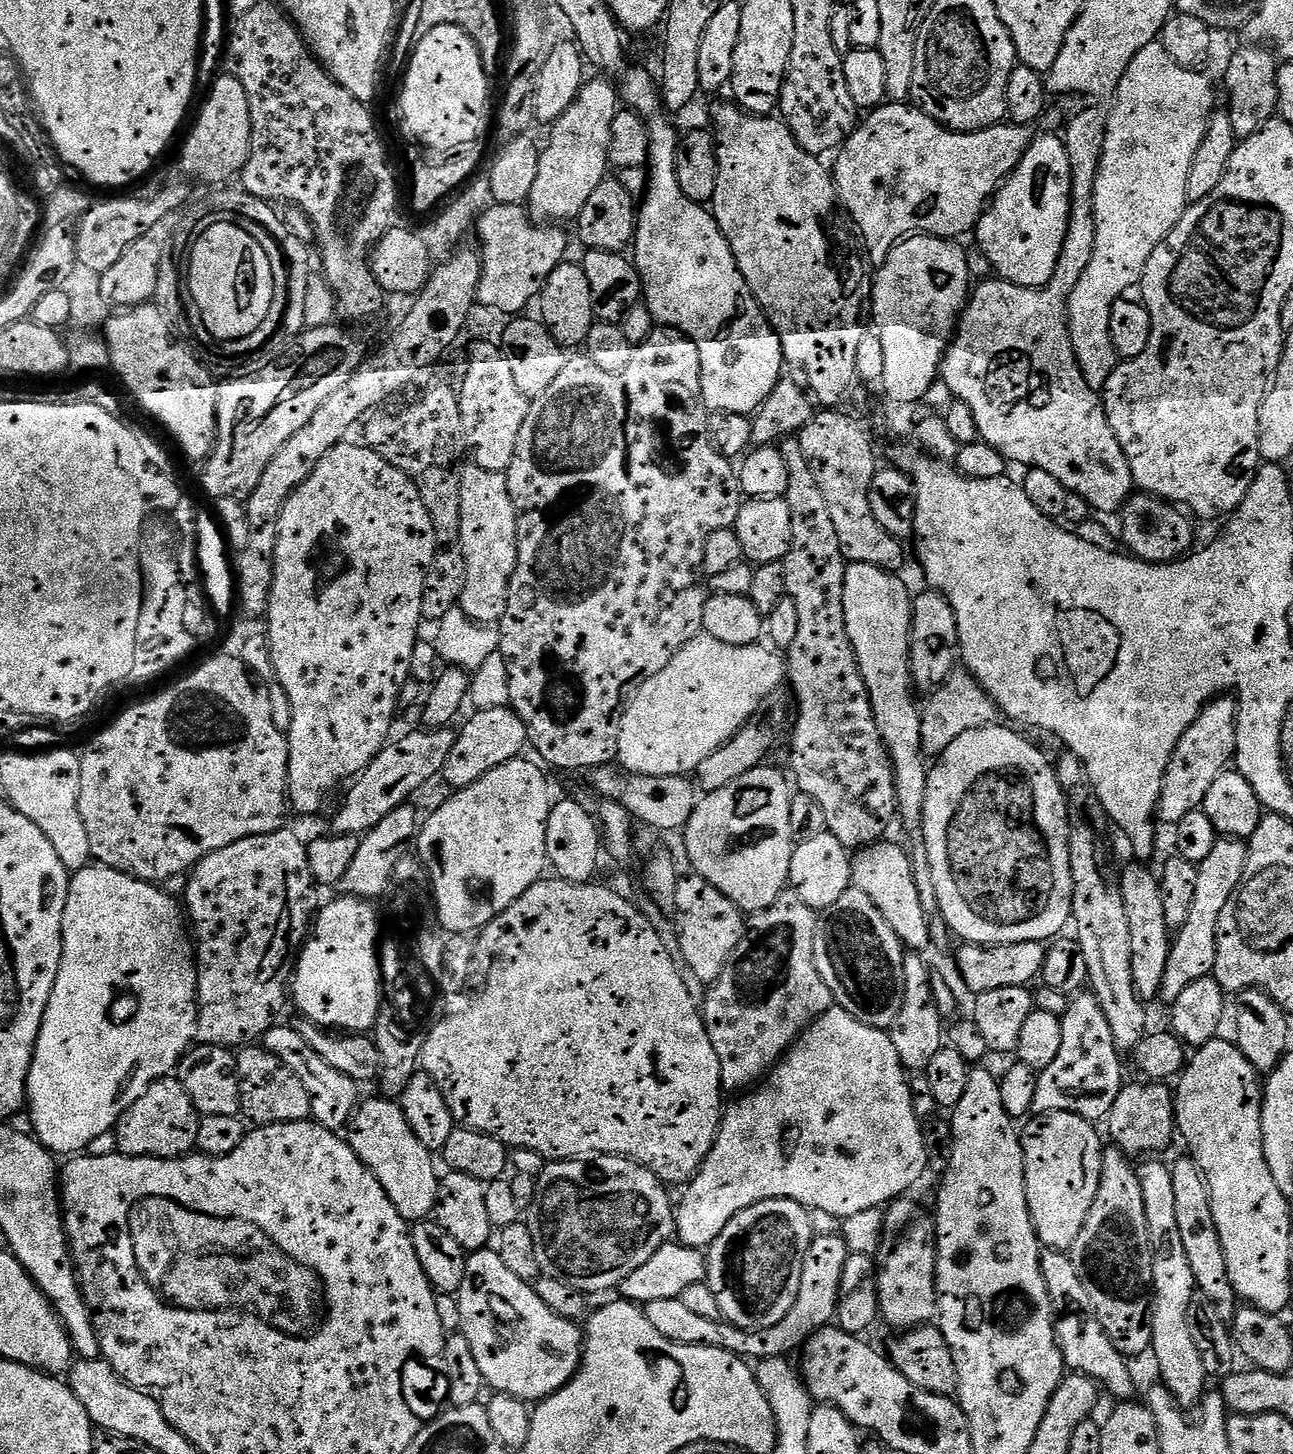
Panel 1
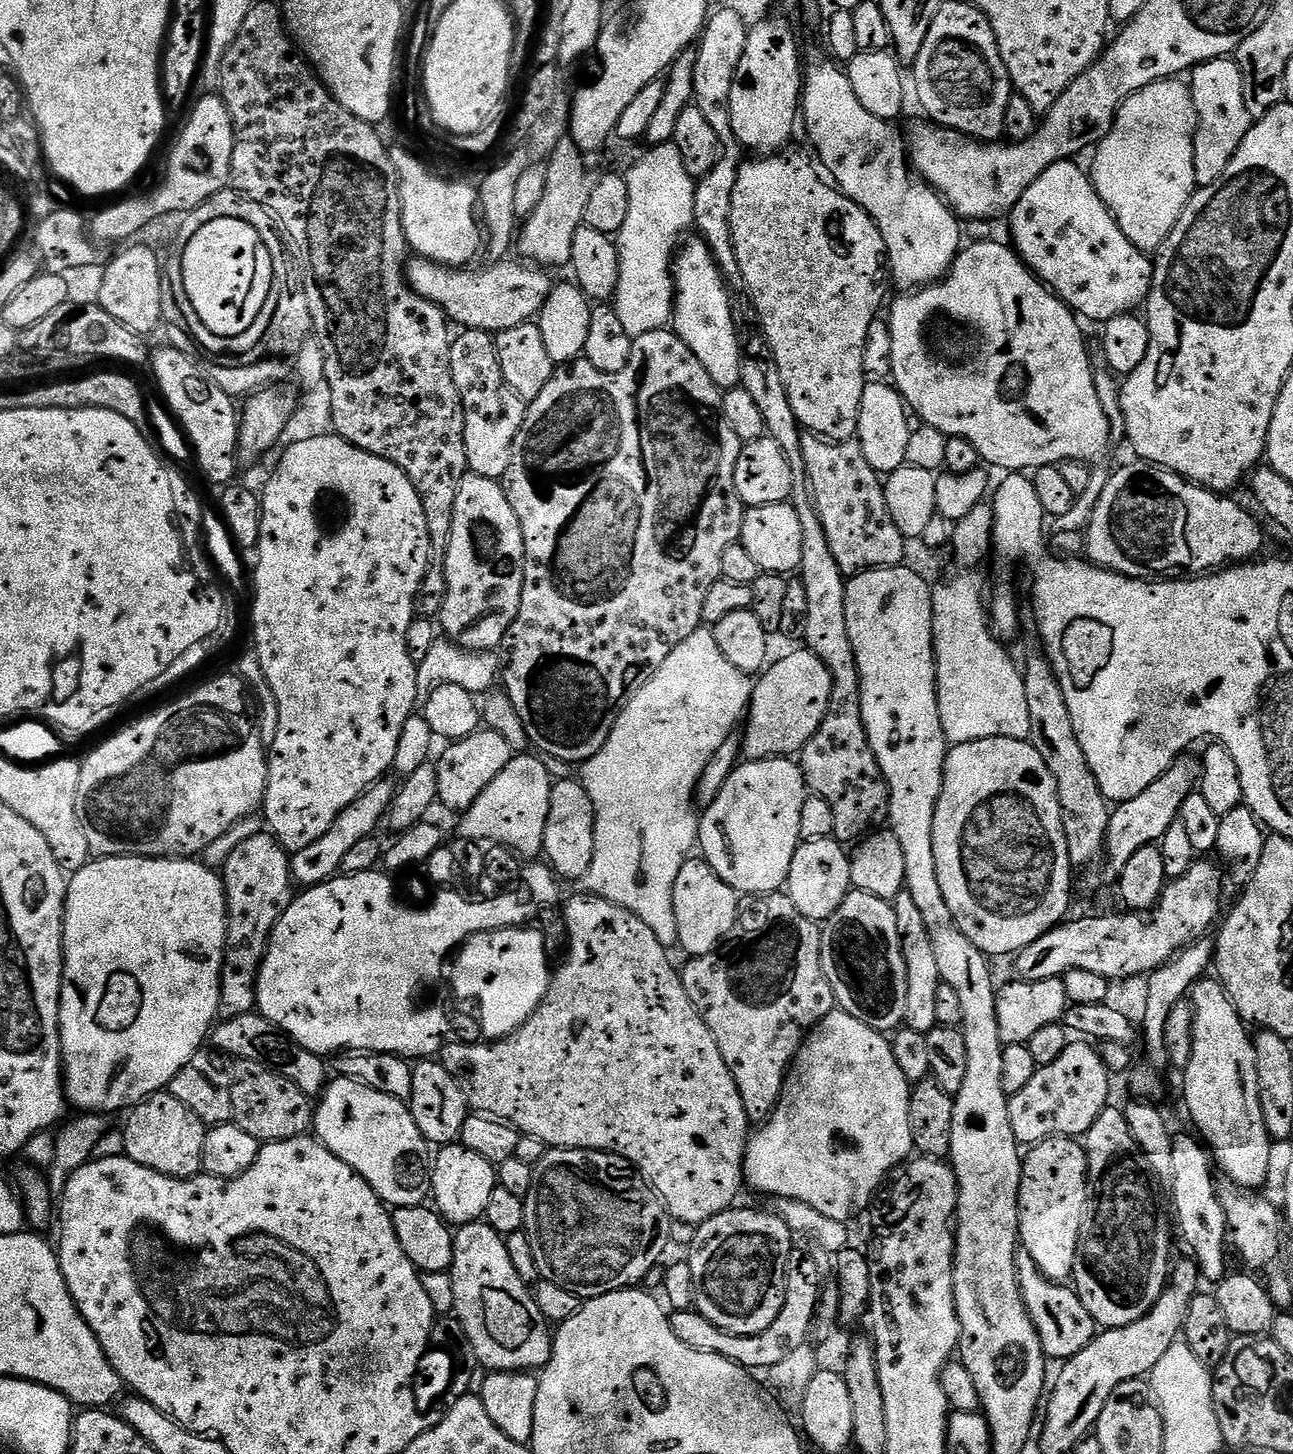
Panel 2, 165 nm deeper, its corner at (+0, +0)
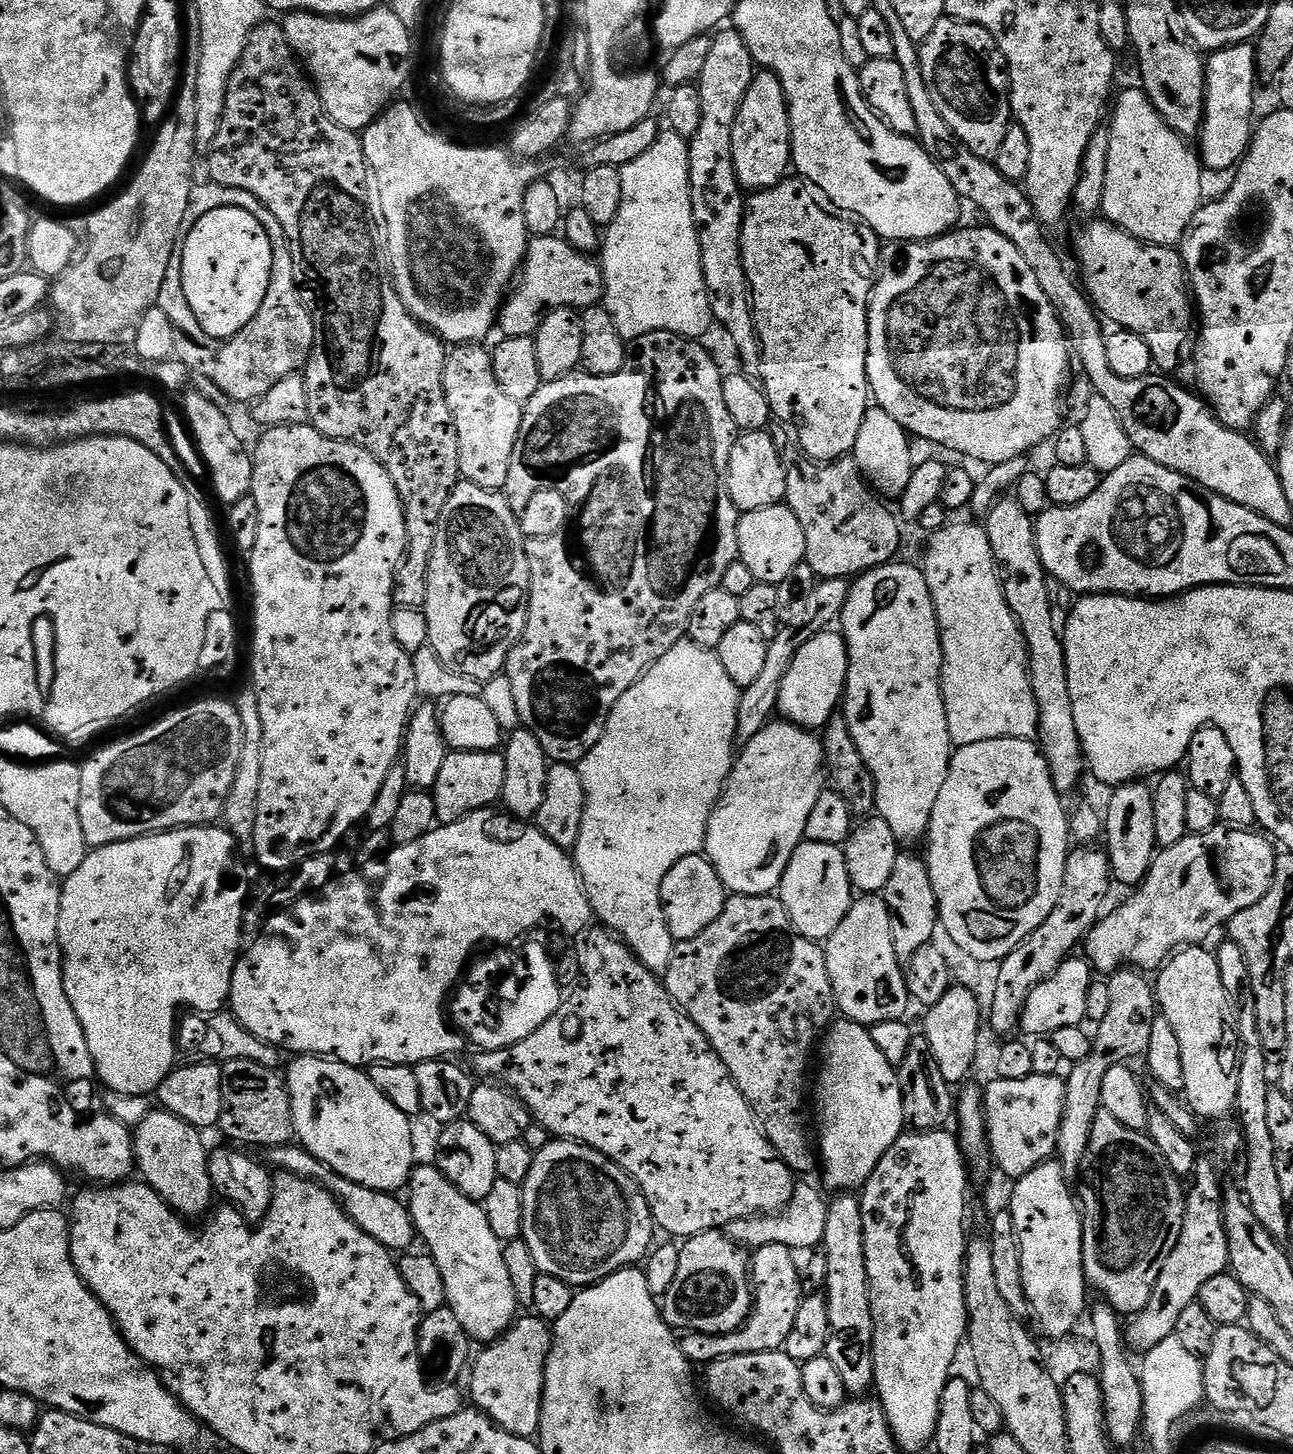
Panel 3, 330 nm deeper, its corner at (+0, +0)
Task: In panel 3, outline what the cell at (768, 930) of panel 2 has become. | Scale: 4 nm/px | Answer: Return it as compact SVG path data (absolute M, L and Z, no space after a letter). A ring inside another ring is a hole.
M732 894L729 895L728 901L724 904L722 914L718 914L718 918L714 918L714 922L710 922L710 926L706 926L706 930L702 930L702 934L698 934L698 938L677 940L673 943L672 953L670 954L670 966L666 966L666 970L662 973L662 979L664 988L670 994L670 998L675 1002L676 1007L683 1010L692 1019L694 1026L698 1026L698 1030L702 1030L702 1034L708 1039L710 1046L718 1054L718 1058L722 1058L730 1078L738 1086L742 1098L746 1098L746 1102L756 1116L760 1129L762 1129L765 1138L770 1142L770 1146L774 1146L774 1150L779 1154L780 1160L793 1174L812 1172L815 1168L817 1171L818 1156L814 1151L813 1137L812 1140L808 1137L808 1120L804 1117L804 1091L807 1088L809 1091L810 1088L808 1063L811 1060L813 1063L814 1053L817 1051L824 1033L828 1031L838 1012L836 995L832 989L830 974L826 970L826 958L824 957L823 947L817 941L806 938L796 929L790 914L784 908L784 903L775 895L738 896Z

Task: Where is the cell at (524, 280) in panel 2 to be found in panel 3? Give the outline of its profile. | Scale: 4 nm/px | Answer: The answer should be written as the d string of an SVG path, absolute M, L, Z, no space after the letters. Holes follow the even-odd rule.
M559 235L533 236L529 239L524 262L501 307L498 328L504 336L535 336L544 317L554 308L583 310L595 308L604 298L604 270L591 255L580 252Z

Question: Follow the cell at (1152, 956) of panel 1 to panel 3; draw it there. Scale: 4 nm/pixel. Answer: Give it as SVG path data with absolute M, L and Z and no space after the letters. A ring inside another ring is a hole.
M1144 782L1119 785L1106 808L1106 840L1108 863L1112 866L1112 878L1117 885L1138 886L1146 878L1152 860L1156 857L1158 845L1154 834L1153 789Z

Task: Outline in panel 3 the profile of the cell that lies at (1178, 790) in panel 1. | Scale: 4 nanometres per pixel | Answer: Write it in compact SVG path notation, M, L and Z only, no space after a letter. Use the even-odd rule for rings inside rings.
M1080 846L1069 851L1062 878L1062 890L1058 894L1054 910L1050 910L1050 918L1046 918L1046 922L1042 922L1042 926L1038 926L1034 934L1026 937L1005 960L999 961L995 969L996 981L992 984L994 1031L1015 1033L1019 1029L1020 1015L1026 998L1030 998L1030 990L1046 982L1046 978L1050 978L1050 974L1054 974L1058 966L1062 966L1062 962L1075 953L1072 951L1083 945L1088 931L1095 926L1097 920L1101 919L1105 911L1104 899L1108 896L1108 887L1113 887L1114 881L1107 851L1092 851L1096 850L1088 846Z

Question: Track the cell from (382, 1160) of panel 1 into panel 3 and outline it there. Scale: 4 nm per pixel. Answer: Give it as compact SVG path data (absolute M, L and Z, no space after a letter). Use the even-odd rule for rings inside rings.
M300 1054L292 1065L287 1065L286 1083L296 1127L294 1136L311 1156L318 1158L344 1180L358 1186L366 1186L379 1192L399 1193L412 1178L412 1169L417 1167L416 1144L412 1141L413 1121L374 1082L370 1082L367 1071L340 1060L323 1056Z

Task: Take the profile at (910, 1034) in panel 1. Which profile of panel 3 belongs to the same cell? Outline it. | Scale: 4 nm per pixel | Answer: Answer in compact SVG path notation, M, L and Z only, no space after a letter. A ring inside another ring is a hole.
M901 850L894 862L894 874L890 874L890 882L886 882L882 898L890 910L890 926L894 934L894 954L902 962L914 958L922 946L933 943L937 939L936 928L941 927L940 907L934 894L934 886L930 882L928 861L923 855L915 856L908 850Z

